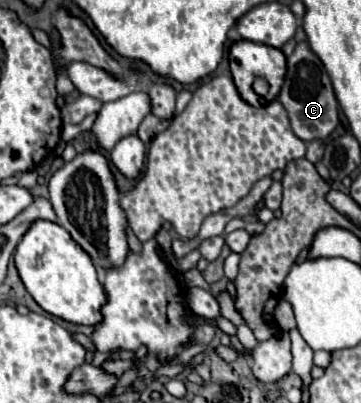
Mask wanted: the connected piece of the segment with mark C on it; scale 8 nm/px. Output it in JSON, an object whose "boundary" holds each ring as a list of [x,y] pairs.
{"boundary":[[[303,41],[295,47],[291,57],[287,57],[287,77],[285,83],[277,95],[281,105],[285,107],[293,133],[303,139],[305,143],[313,139],[325,139],[339,123],[337,113],[337,99],[331,87],[331,79],[321,63],[321,59],[309,49],[309,45]]]}

